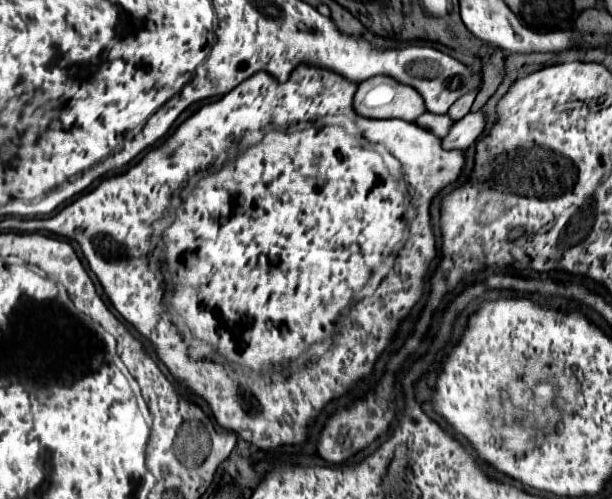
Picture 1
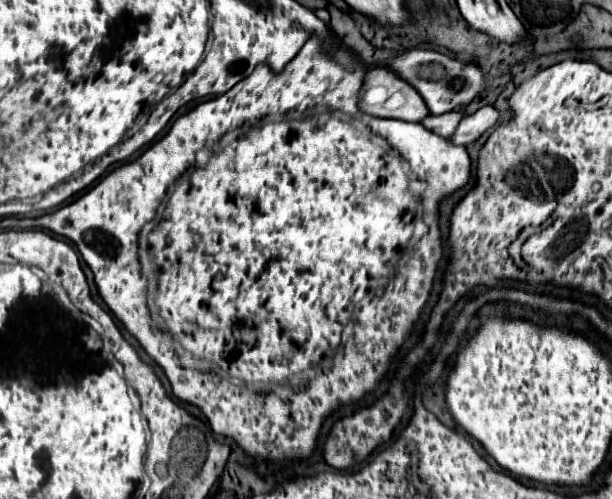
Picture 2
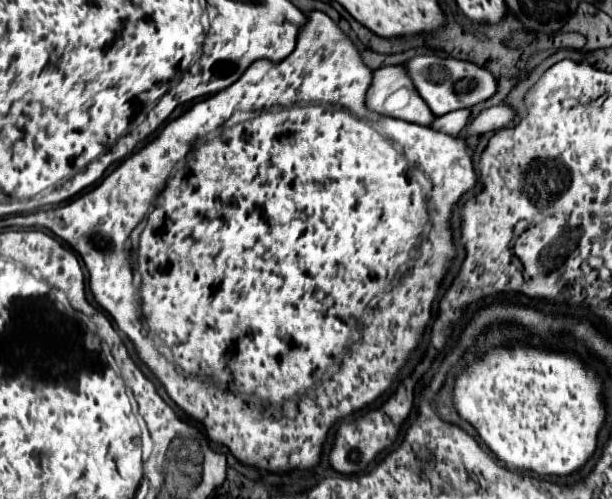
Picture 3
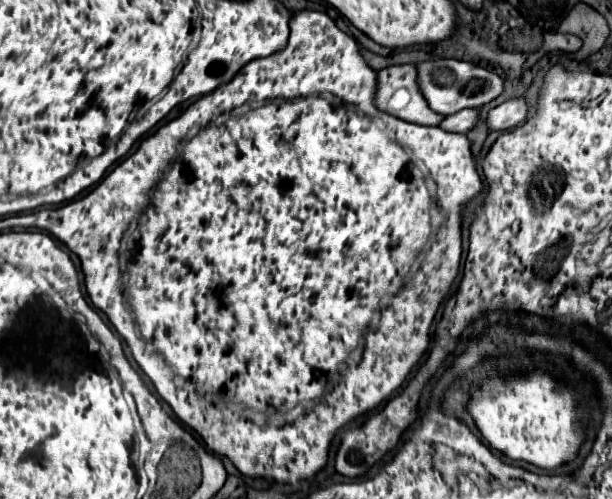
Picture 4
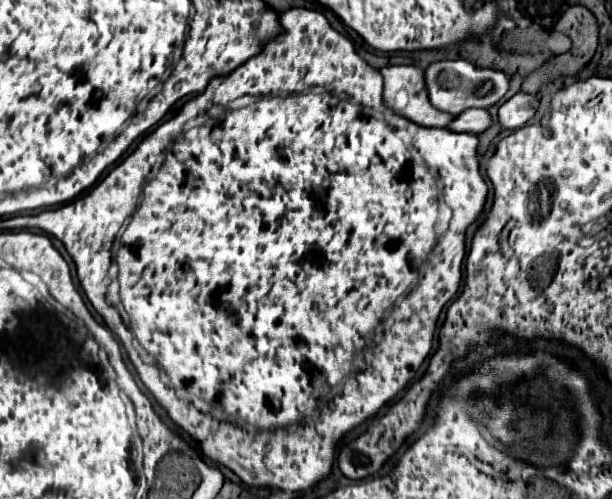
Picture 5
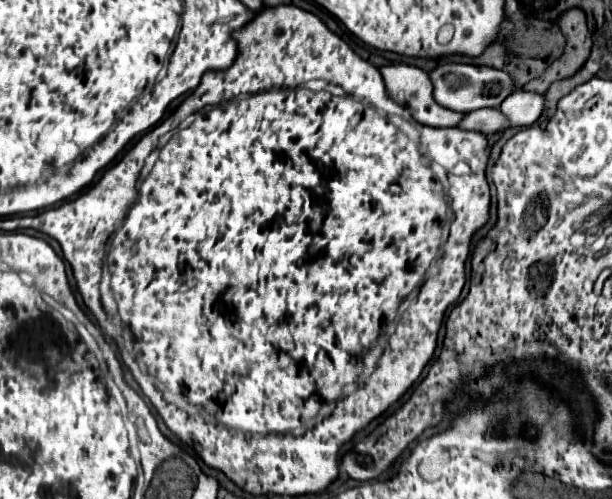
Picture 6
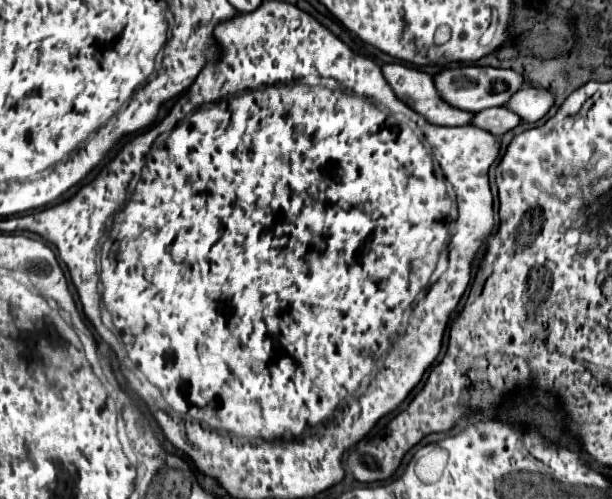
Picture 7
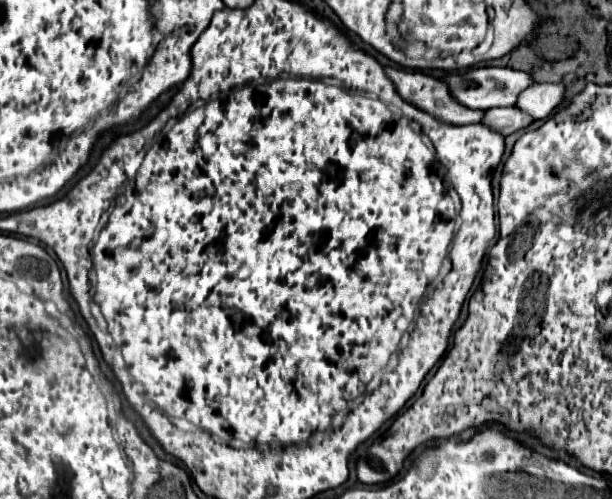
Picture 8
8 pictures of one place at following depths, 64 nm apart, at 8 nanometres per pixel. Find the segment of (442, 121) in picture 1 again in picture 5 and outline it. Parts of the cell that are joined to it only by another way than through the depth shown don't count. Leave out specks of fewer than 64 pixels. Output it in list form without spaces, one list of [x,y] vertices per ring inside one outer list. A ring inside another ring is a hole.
[[[470,108],[470,110],[462,112],[458,118],[454,118],[448,128],[456,130],[456,132],[474,132],[474,134],[480,134],[480,132],[488,130],[494,122],[496,120],[494,120],[494,116],[488,110]]]

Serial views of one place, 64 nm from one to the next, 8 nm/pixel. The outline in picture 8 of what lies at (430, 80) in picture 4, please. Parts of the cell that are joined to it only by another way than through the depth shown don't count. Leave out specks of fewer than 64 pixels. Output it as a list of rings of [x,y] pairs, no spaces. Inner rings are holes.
[[[470,68],[466,72],[450,74],[444,80],[450,86],[452,96],[458,102],[462,102],[464,106],[474,108],[474,110],[476,108],[488,110],[488,108],[496,108],[496,106],[514,106],[518,100],[518,94],[522,94],[522,90],[526,90],[528,86],[534,84],[532,74],[518,72],[512,68]]]

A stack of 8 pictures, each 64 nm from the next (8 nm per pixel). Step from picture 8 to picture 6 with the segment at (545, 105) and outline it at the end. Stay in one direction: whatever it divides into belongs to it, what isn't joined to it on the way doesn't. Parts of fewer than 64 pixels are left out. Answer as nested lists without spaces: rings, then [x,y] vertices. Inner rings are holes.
[[[514,90],[504,102],[502,112],[508,116],[512,126],[530,126],[534,124],[544,110],[544,94]]]

